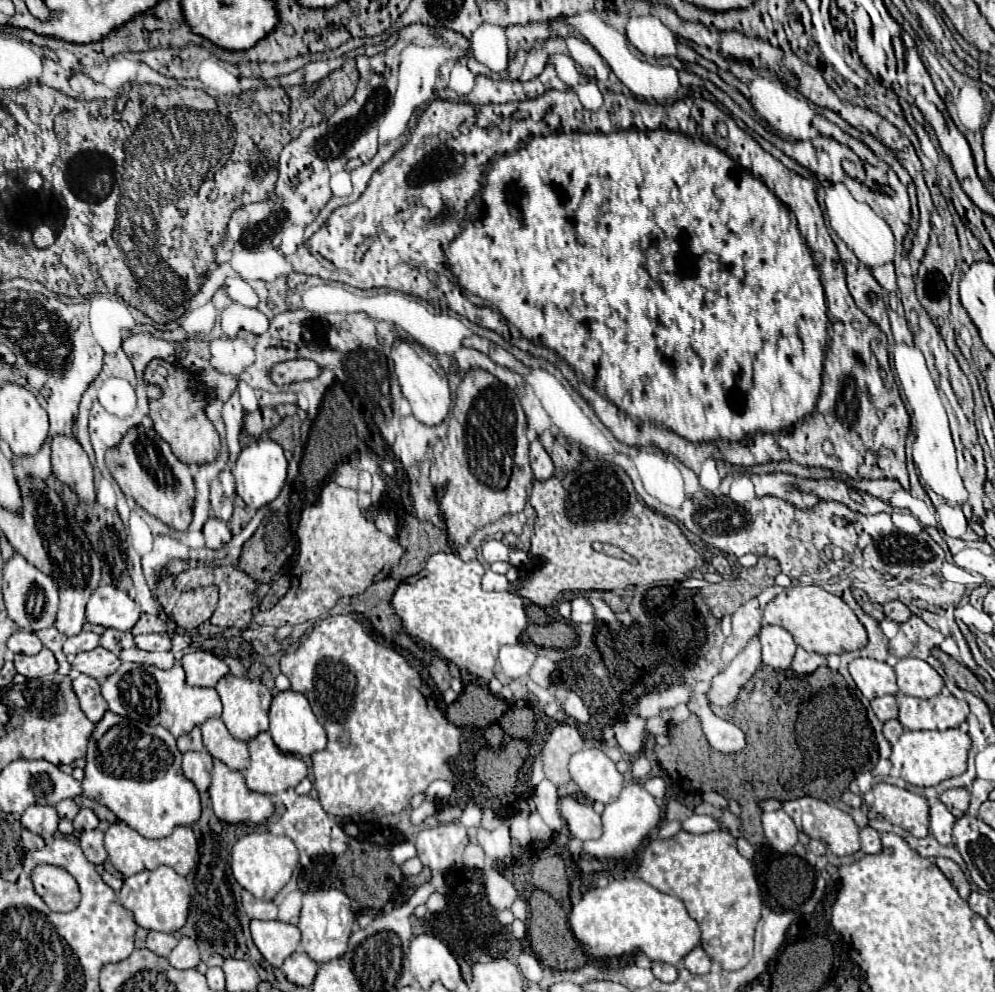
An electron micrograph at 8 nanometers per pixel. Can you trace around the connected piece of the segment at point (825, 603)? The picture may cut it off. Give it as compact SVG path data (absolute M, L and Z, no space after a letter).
M817 585L784 588L782 594L778 594L766 606L764 620L768 624L778 624L788 628L788 632L794 636L798 646L802 646L806 652L816 652L822 656L858 650L864 648L868 642L866 630L852 612L852 608L846 602L842 602L838 596L826 592Z

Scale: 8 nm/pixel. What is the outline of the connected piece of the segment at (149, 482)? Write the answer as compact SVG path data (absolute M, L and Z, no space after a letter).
M136 426L128 430L118 446L106 450L106 466L126 498L132 498L172 530L182 532L190 526L194 506L194 482L190 470L152 428L146 430L144 426Z

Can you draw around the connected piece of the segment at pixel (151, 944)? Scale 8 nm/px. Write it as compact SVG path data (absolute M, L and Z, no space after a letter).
M148 932L146 938L146 948L152 950L156 956L168 956L172 952L172 948L178 944L178 940L172 934L164 934L164 932Z

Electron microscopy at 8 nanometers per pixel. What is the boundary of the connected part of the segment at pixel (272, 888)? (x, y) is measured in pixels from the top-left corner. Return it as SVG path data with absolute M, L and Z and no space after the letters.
M252 832L242 836L232 848L230 868L242 888L262 900L274 900L274 896L290 880L292 870L298 862L298 850L288 836L274 836L270 832Z

